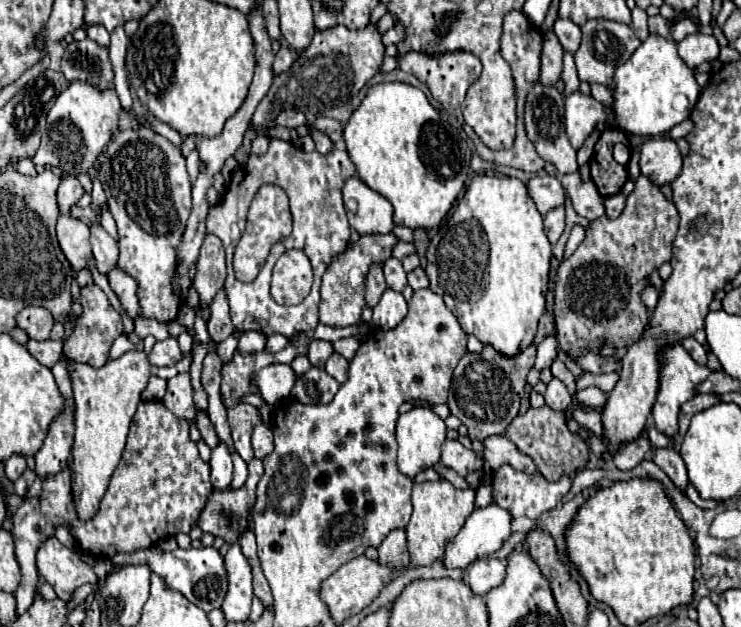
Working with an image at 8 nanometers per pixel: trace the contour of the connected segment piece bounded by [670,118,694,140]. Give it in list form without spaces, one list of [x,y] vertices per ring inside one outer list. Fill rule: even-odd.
[[[686,118],[684,122],[680,122],[678,126],[674,126],[674,128],[670,130],[670,138],[672,138],[672,140],[678,140],[678,138],[684,138],[684,136],[686,136],[686,134],[688,134],[688,132],[690,132],[692,128],[694,128],[694,124],[690,122],[690,118]]]

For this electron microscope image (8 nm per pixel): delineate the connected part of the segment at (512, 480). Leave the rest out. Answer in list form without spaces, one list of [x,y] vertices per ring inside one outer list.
[[[500,466],[494,472],[492,484],[490,484],[492,486],[492,502],[498,504],[500,508],[508,510],[512,514],[512,518],[528,516],[530,520],[538,520],[544,512],[552,510],[566,496],[566,492],[570,490],[570,484],[572,484],[570,478],[564,478],[558,482],[548,482],[540,474],[524,474],[524,472],[514,470],[512,466]]]

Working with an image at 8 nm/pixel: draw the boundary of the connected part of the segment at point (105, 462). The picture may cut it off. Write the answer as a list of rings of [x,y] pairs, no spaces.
[[[126,352],[116,360],[106,362],[102,368],[92,368],[80,362],[68,362],[68,372],[74,390],[74,416],[76,434],[70,458],[72,474],[72,502],[82,522],[98,514],[98,506],[110,484],[112,472],[122,460],[130,422],[136,414],[140,394],[150,378],[150,362],[144,352]]]

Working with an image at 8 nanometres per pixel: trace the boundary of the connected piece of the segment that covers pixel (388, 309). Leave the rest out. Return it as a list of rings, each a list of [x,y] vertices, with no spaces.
[[[386,290],[380,298],[380,302],[374,306],[372,324],[382,330],[394,328],[396,324],[400,324],[400,320],[406,316],[406,312],[408,312],[408,308],[406,308],[404,296],[400,292]]]

